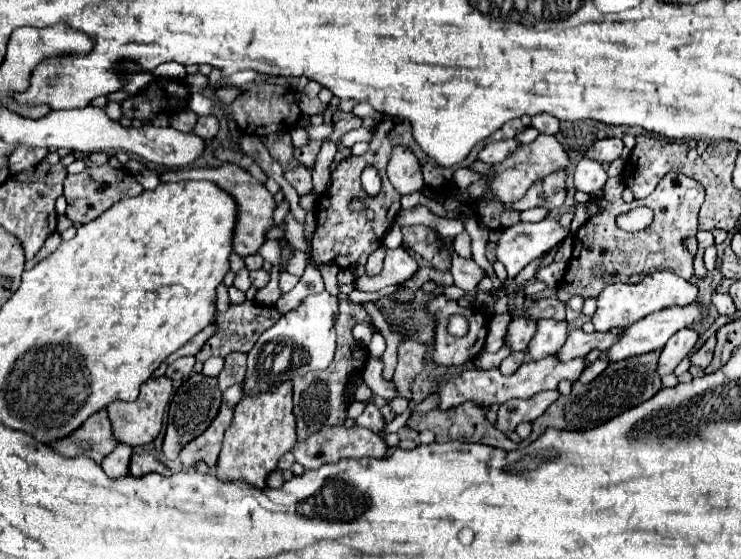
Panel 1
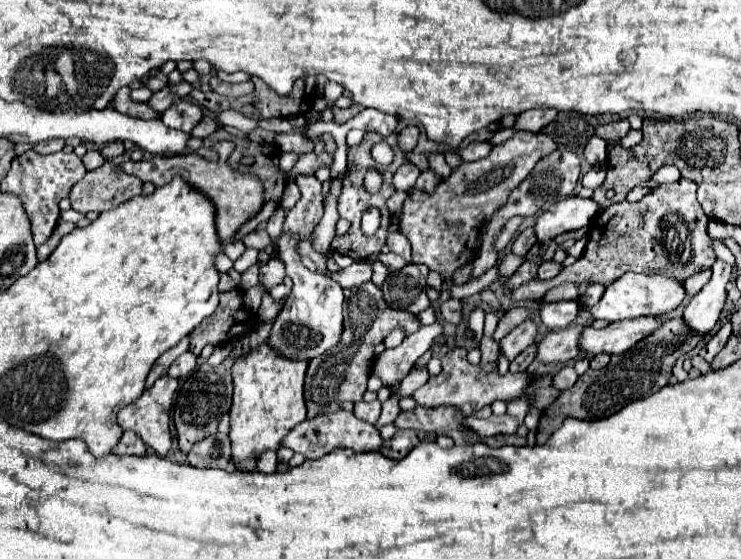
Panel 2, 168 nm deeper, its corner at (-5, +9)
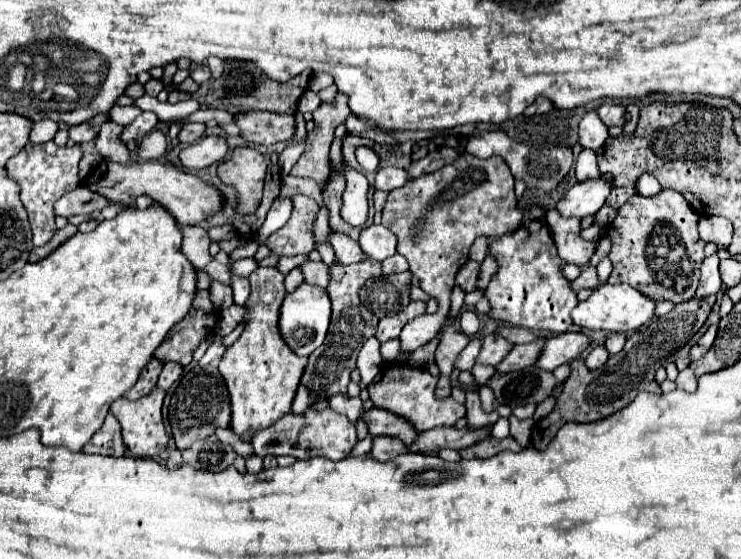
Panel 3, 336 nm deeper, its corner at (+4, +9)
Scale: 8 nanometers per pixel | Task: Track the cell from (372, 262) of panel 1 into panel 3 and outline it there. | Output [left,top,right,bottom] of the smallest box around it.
[382,255,408,275]

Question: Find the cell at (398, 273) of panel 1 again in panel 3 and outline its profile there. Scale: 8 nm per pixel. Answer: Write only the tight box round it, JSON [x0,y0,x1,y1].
[358,225,396,261]

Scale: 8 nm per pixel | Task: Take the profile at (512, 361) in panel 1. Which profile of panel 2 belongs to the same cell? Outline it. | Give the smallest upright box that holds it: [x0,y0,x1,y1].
[509,345,535,373]

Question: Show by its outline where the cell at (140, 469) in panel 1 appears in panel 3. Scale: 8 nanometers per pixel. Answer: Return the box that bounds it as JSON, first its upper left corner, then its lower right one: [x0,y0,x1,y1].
[84,413,126,457]

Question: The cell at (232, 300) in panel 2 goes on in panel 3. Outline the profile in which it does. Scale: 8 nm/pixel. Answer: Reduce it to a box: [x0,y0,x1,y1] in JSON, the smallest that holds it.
[154,291,216,365]

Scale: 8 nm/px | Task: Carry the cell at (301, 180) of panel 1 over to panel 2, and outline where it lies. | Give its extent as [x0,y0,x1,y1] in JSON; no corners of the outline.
[283,175,323,241]

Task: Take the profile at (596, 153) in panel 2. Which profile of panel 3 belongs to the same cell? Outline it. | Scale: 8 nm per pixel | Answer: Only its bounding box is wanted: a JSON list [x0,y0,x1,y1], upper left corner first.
[580,111,608,151]

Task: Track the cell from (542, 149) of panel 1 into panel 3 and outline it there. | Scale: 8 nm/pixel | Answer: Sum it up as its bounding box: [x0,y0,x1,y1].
[382,153,522,353]

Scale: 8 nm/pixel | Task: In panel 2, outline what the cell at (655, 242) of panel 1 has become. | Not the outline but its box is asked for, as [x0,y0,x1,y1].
[511,179,717,301]

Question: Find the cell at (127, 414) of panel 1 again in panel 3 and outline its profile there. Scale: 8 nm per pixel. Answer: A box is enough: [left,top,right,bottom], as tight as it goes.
[110,387,168,457]

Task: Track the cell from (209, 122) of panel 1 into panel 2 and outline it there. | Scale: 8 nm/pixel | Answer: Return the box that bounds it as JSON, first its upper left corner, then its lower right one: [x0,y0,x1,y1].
[191,115,217,139]

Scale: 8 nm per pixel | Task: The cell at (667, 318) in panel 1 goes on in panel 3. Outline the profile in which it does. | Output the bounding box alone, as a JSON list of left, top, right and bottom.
[536,331,590,371]

